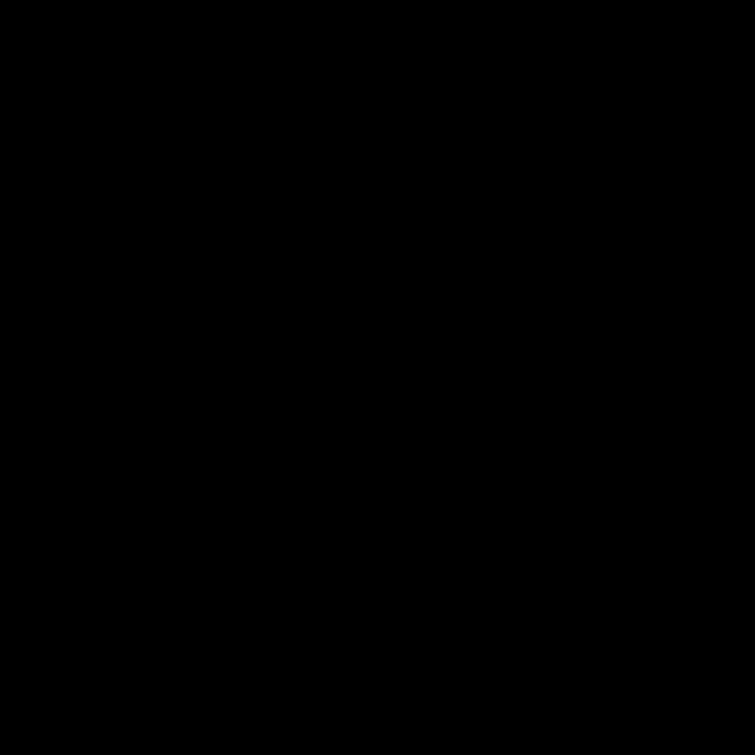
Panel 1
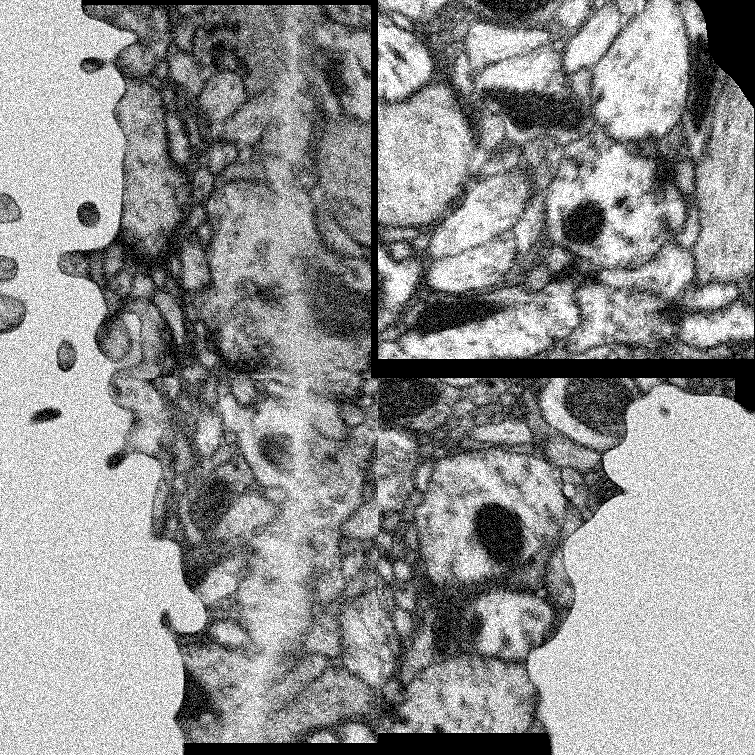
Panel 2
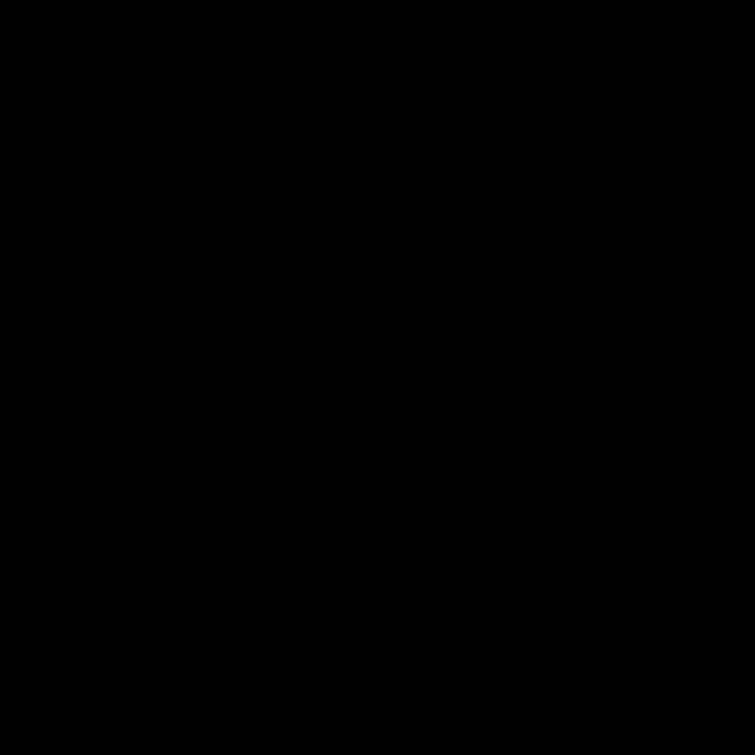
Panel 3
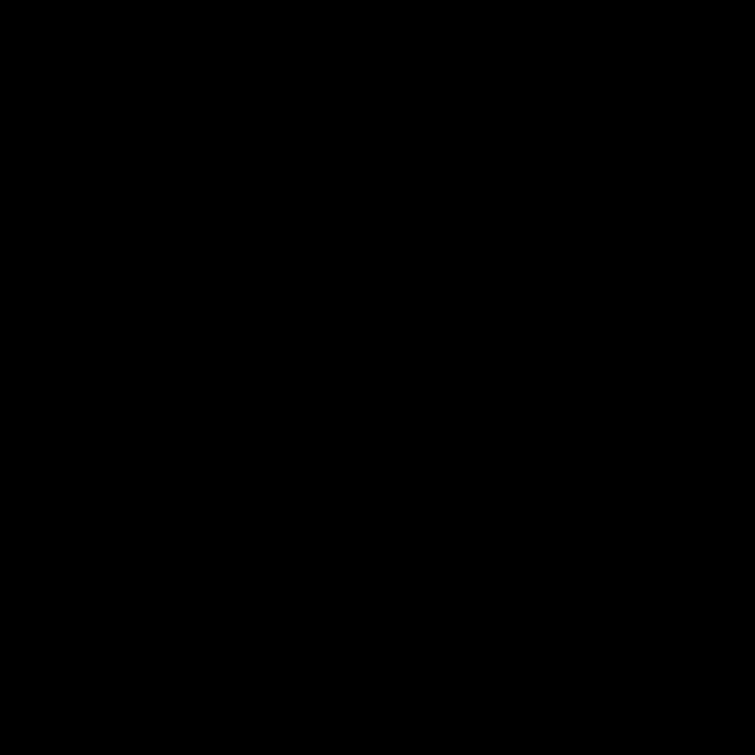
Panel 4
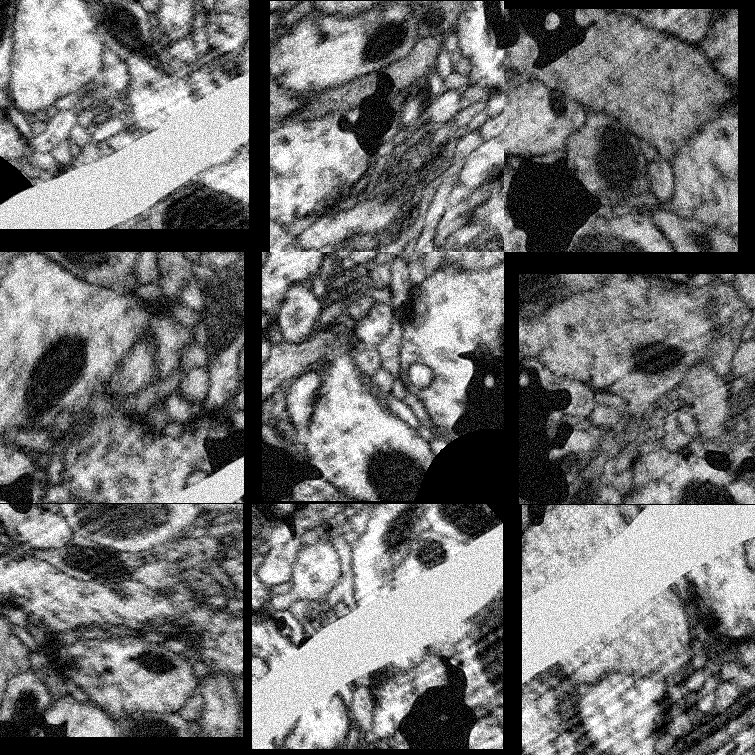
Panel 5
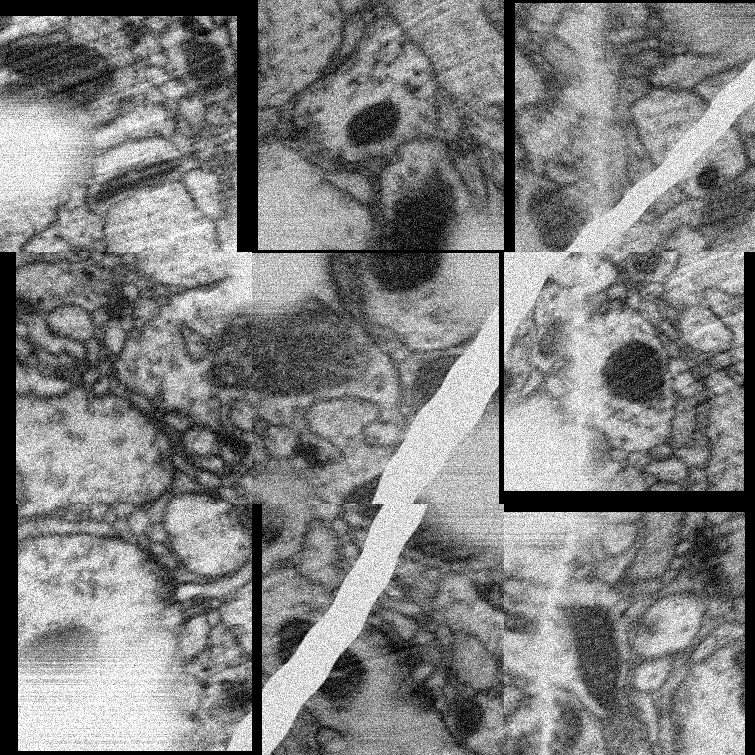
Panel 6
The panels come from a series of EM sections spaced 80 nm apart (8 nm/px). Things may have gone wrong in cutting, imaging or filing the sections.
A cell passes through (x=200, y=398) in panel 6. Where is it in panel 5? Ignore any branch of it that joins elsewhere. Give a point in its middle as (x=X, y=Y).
(x=136, y=477)

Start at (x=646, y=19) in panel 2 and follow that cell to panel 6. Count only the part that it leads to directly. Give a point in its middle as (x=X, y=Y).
(x=299, y=32)

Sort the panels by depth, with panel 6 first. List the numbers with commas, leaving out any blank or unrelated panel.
6, 2, 5

